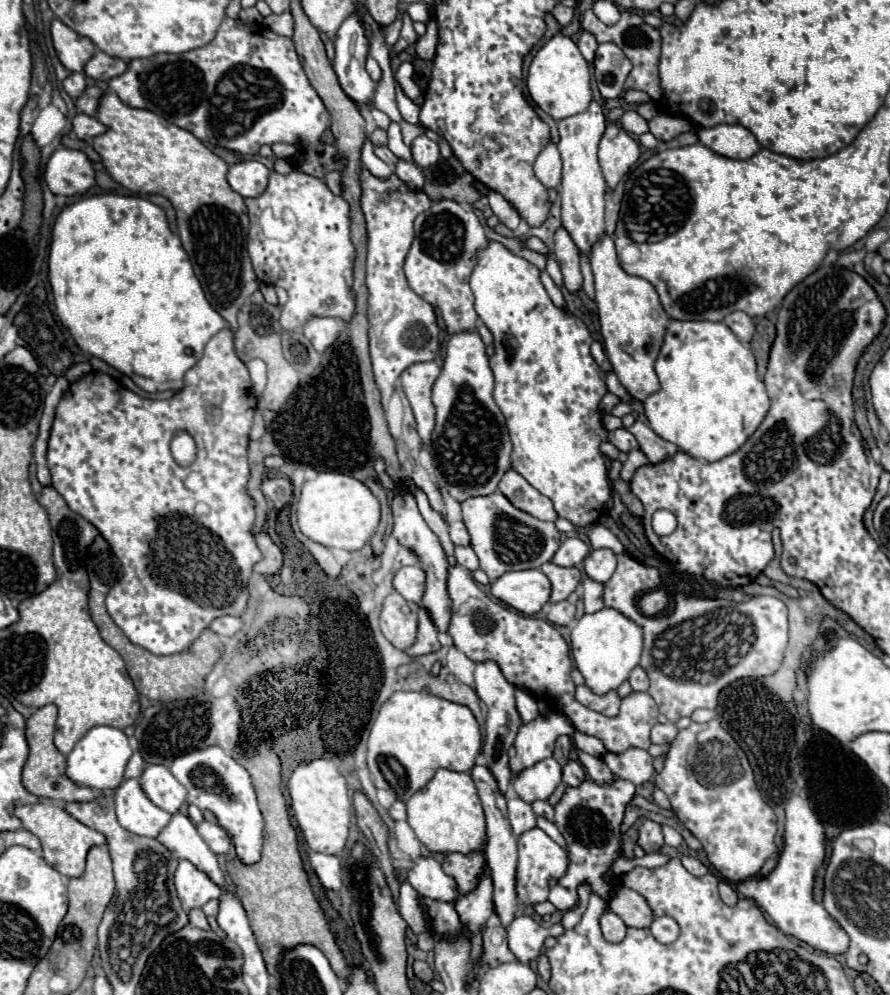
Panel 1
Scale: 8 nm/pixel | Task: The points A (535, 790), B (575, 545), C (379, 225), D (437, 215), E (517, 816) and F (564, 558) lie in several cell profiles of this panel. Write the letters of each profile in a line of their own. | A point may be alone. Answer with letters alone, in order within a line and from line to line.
A
B F
C
D
E

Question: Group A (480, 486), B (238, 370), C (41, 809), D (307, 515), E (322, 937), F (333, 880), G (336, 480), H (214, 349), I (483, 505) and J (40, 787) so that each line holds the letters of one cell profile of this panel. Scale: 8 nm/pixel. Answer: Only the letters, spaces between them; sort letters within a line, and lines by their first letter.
A
B H
C
D G
E
F
I
J

